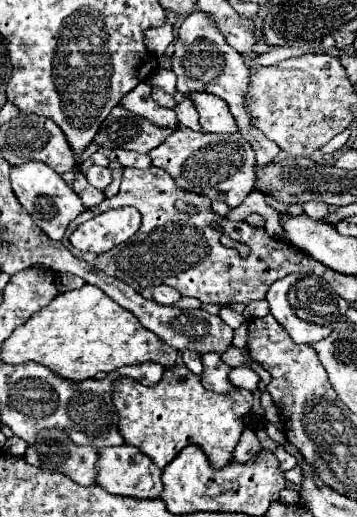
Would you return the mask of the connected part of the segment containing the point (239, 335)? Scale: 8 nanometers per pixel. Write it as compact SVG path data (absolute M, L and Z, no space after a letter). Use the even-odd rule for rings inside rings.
M244 322L244 324L234 332L234 338L232 338L232 346L242 348L244 352L248 352L248 346L246 346L246 328L248 328L248 322Z

